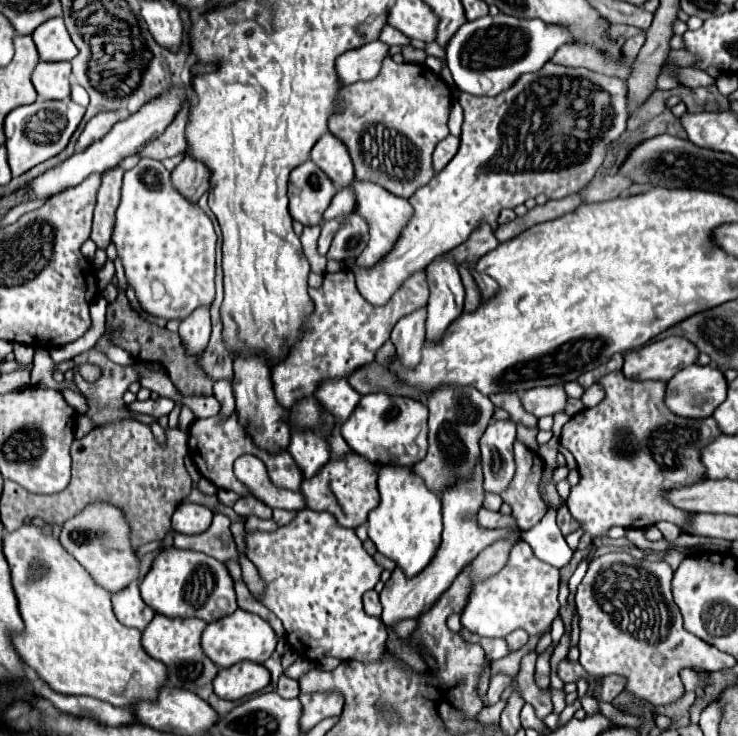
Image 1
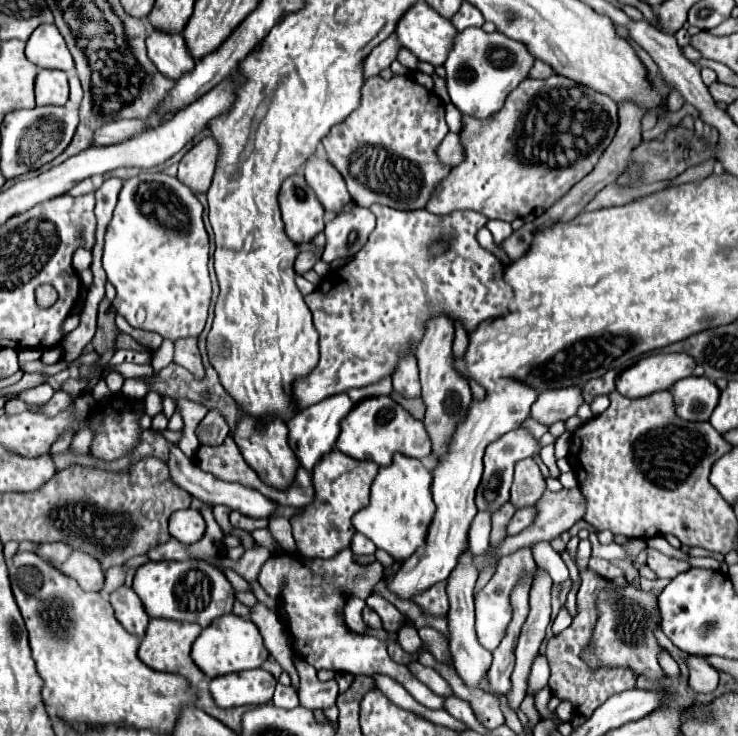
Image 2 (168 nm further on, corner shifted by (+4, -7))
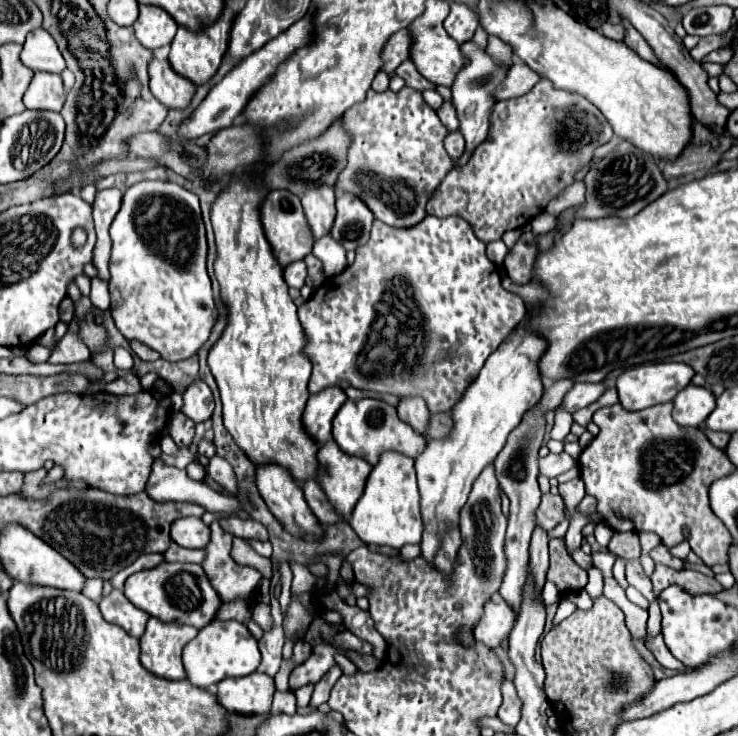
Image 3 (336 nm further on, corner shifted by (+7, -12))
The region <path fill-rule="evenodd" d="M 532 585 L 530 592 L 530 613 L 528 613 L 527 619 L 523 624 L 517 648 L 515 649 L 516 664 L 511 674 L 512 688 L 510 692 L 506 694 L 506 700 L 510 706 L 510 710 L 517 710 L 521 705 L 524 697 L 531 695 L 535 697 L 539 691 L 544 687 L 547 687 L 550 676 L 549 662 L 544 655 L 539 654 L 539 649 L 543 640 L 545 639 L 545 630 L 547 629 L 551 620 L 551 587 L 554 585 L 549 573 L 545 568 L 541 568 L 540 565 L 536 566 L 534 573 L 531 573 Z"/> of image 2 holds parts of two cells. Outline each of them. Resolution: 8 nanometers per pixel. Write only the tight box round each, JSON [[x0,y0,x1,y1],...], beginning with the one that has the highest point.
[[506,565,554,710],[526,654,550,697]]

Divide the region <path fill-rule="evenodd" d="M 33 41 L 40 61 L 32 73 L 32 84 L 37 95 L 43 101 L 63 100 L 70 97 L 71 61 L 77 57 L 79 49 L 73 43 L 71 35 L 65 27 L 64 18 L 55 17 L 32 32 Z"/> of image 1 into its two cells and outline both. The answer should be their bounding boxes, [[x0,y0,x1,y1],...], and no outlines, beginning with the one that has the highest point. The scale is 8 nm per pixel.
[[32,17,79,61],[32,61,71,101]]

